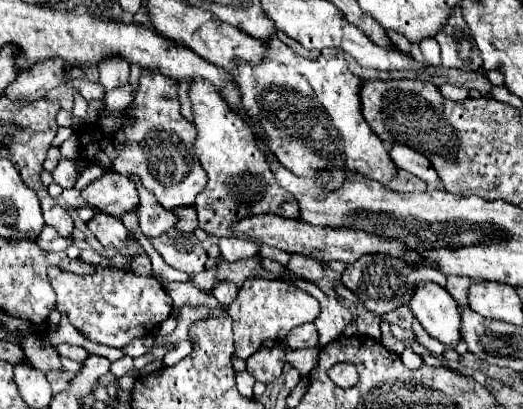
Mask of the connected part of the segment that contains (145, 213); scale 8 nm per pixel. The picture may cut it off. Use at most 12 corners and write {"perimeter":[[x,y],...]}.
{"perimeter":[[137,176],[140,196],[138,226],[146,238],[164,234],[176,224],[174,212],[164,210]]}

